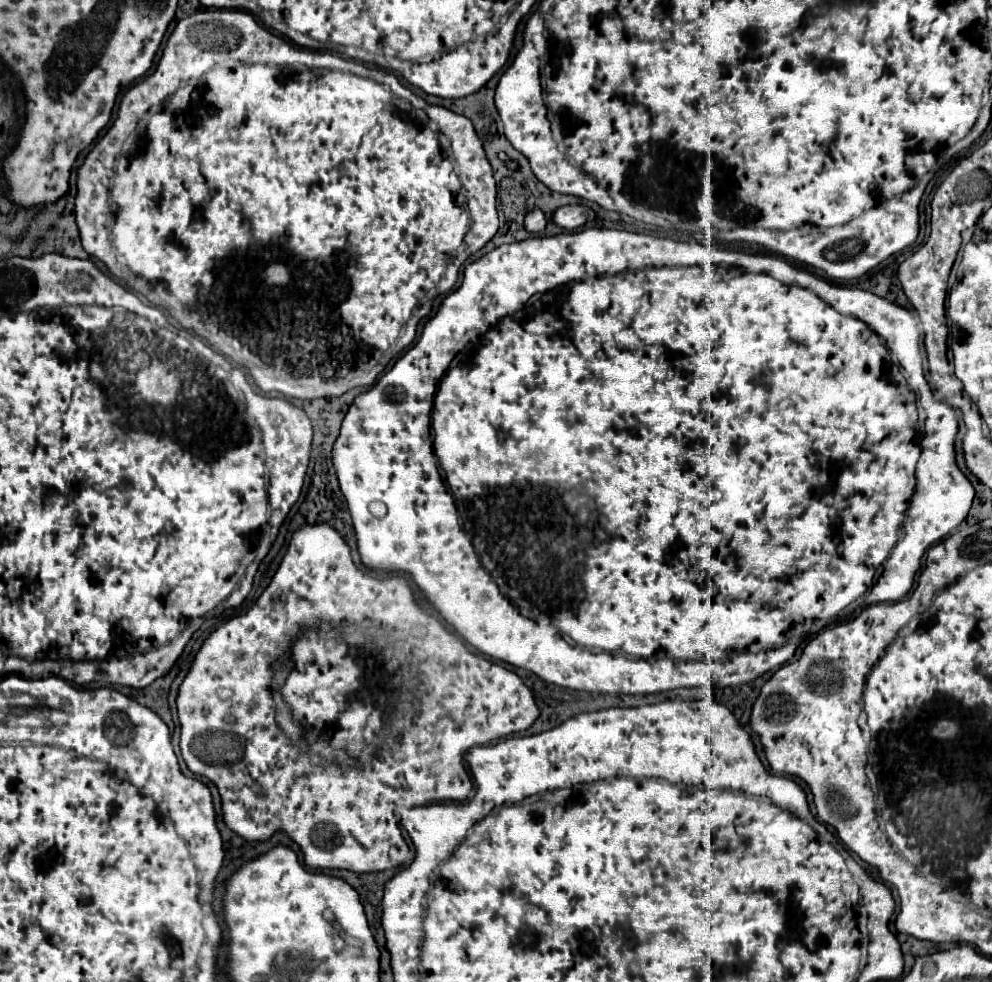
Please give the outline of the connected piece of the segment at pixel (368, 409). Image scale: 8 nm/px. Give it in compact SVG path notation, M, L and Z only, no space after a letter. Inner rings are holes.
M628 208L628 209L620 209L620 210L608 210L608 212L616 212L616 214L620 214L620 216L628 216L628 218L632 218L632 220L634 220L634 224L632 224L632 226L630 226L630 228L628 228L628 230L625 230L625 231L627 231L627 232L624 232L624 230L622 230L622 228L608 228L608 226L602 226L602 220L598 220L598 216L595 216L595 218L594 218L594 220L590 220L590 228L588 228L588 230L578 230L578 232L564 232L564 234L558 234L558 236L542 236L542 238L528 238L528 240L522 240L522 242L514 242L514 244L502 244L502 246L498 246L498 248L494 248L494 250L492 250L492 252L488 252L488 254L484 254L484 256L482 256L482 258L478 258L478 260L476 260L476 262L472 262L472 264L468 264L468 266L466 266L466 270L464 270L464 280L462 280L462 284L460 284L460 288L456 288L456 290L452 290L452 292L450 292L450 294L448 294L448 296L446 296L446 298L444 298L444 300L442 300L442 304L440 304L440 308L438 308L438 312L436 312L436 314L434 314L434 316L432 316L432 318L430 318L430 320L428 320L428 322L426 322L426 326L424 326L424 330L422 330L422 336L420 336L420 340L418 340L418 342L416 342L416 344L414 344L414 346L412 346L412 348L410 348L410 350L408 350L408 352L406 352L406 354L404 354L404 356L402 356L402 358L400 358L400 360L398 360L398 362L396 362L396 364L394 364L394 368L392 368L392 370L388 370L388 372L386 372L386 374L384 374L384 376L382 376L382 378L380 378L380 380L378 380L378 382L376 382L376 386L374 386L374 388L370 388L370 390L368 390L368 392L366 392L366 394L360 394L360 396L358 396L358 398L356 398L356 400L354 400L354 404L352 404L352 406L350 406L350 410L348 410L348 414L346 414L346 418L344 418L344 422L342 422L342 430L340 430L340 436L338 436L338 440L336 440L336 442L334 442L334 456L332 456L332 458L334 458L334 468L336 468L336 474L338 474L338 480L340 480L340 490L342 490L342 494L344 494L344 498L346 498L346 502L348 502L348 508L350 508L350 514L352 514L352 524L354 524L354 530L356 530L356 538L358 538L358 552L360 552L360 560L362 560L362 564L364 564L364 566L366 566L366 568L370 568L370 570L376 570L376 572L400 572L400 574L408 574L408 576L410 576L410 578L412 578L412 582L414 582L414 584L416 584L416 586L418 586L418 590L420 590L420 594L422 594L422 598L424 598L424 600L426 600L426 602L428 602L428 604L430 604L430 606L432 606L432 608L436 608L436 610L438 610L438 612L440 612L440 616L442 616L442 618L444 618L444 620L446 620L446 622L448 622L448 624L450 624L450 626L452 626L452 628L454 628L454 630L456 630L456 632L458 632L458 634L460 634L460 636L462 636L462 638L464 638L464 640L466 640L466 642L468 642L468 644L472 644L472 646L474 646L474 648L476 648L476 650L477 650L477 651L480 651L480 653L482 653L482 654L484 654L484 655L485 655L485 656L488 656L488 657L489 657L489 658L490 658L490 659L492 659L492 660L494 660L494 661L502 661L502 662L505 662L505 663L506 663L506 664L510 664L510 665L511 665L511 666L513 666L513 667L516 667L516 668L521 668L521 669L524 669L524 670L530 670L530 672L534 672L534 674L536 674L536 676L540 676L540 678L542 678L542 680L546 680L546 682L552 682L552 684L556 684L556 686L564 686L564 688L572 688L572 690L584 690L584 692L594 692L594 694L632 694L632 695L635 695L635 694L654 694L654 692L666 692L666 690L674 690L674 688L682 688L682 686L686 686L686 688L690 688L690 686L718 686L718 688L726 688L726 686L736 686L736 684L742 684L742 682L748 682L748 680L754 680L754 678L756 678L756 676L760 676L760 674L764 674L764 672L766 672L766 670L772 670L772 668L776 668L776 666L780 666L780 664L784 664L784 662L788 662L788 660L790 660L790 658L792 658L792 656L794 656L794 652L796 652L796 646L800 646L800 645L801 645L801 641L802 641L802 640L803 640L803 638L804 638L804 636L805 636L805 637L806 637L806 636L807 636L807 635L809 635L809 634L810 634L810 632L812 632L812 633L813 633L813 632L814 632L814 633L815 633L815 634L817 634L817 633L819 633L819 632L820 632L820 631L821 631L821 630L822 630L822 629L823 629L823 628L826 628L826 627L827 627L827 626L828 626L828 625L829 625L829 624L830 624L830 623L832 623L832 622L833 622L833 621L834 621L834 620L835 620L835 619L836 619L836 618L837 618L837 617L838 617L838 616L839 616L839 614L840 614L840 613L841 613L841 612L842 612L842 611L843 611L843 610L844 610L844 609L845 609L845 608L846 608L846 606L848 606L848 605L850 605L850 604L851 604L851 603L852 603L852 602L856 602L856 601L857 601L857 600L858 600L858 599L859 599L859 598L862 598L862 597L864 597L864 604L876 604L876 602L896 602L896 600L900 600L900 598L904 598L904 596L906 596L906 594L908 594L908 590L910 590L910 588L912 588L912 582L914 582L914 574L916 574L916 570L918 570L918 568L920 568L920 558L922 558L922 556L924 556L924 552L926 552L926 550L928 550L928 546L932 546L932 544L936 544L936 542L940 542L940 538L944 538L944 536L946 536L946 534L950 534L950 532L952 532L952 530L954 530L954 528L958 528L958 524L960 524L960 522L962 522L962 520L964 520L964 518L966 518L966 514L968 514L968 510L970 510L970 506L972 506L972 500L974 500L974 488L972 488L972 484L970 484L970 482L968 482L968 478L966 478L966 476L964 476L964 474L962 474L962 470L960 470L960 468L958 468L958 466L956 466L956 458L954 458L954 438L956 438L956 432L958 432L958 420L956 420L956 414L954 414L954 410L952 410L952 408L950 408L950 406L948 406L948 404L946 404L946 402L944 402L944 400L942 400L942 398L940 398L940 396L938 396L938 394L936 394L936 392L934 392L934 390L932 390L932 388L930 388L930 384L928 384L928 382L926 382L926 378L924 378L924 368L922 368L922 358L920 358L920 346L918 346L918 340L920 340L920 332L918 332L918 322L916 322L916 318L914 318L914 316L912 316L912 314L910 314L910 312L908 312L908 310L906 310L906 308L902 308L902 306L898 306L898 304L894 304L894 302L890 302L890 300L886 300L886 298L880 298L880 296L876 296L876 294L872 294L872 292L866 292L866 290L856 290L856 288L846 288L846 286L836 286L836 285L834 285L834 284L832 284L832 283L831 283L831 282L829 282L829 281L826 281L826 280L824 280L824 279L822 279L822 278L820 278L820 277L818 277L818 276L815 276L815 275L813 275L813 274L811 274L811 273L808 273L808 272L807 272L807 271L804 271L804 270L802 270L802 269L799 269L799 268L796 268L796 267L795 267L795 266L793 266L793 265L791 265L791 264L790 264L790 263L788 263L788 262L787 262L787 261L785 261L785 260L780 260L780 258L774 258L774 256L762 256L762 254L746 254L746 252L732 252L732 250L718 250L718 248L719 248L719 249L720 249L720 244L712 244L712 243L711 243L711 238L708 238L708 236L706 236L706 232L694 232L694 230L692 230L692 232L690 232L690 230L676 230L676 228L662 228L662 226L660 226L660 218L652 218L652 214L656 214L656 216L660 216L660 212L656 212L656 210L650 210L650 214L642 214L642 212L638 212L638 210L636 210L636 208ZM880 336L882 336L882 338L884 338L884 340L886 340L886 344L888 344L888 348L890 348L890 352L891 352L891 355L892 355L892 360L893 360L893 362L894 362L894 363L896 363L896 364L897 364L897 365L898 365L898 366L899 366L899 369L900 369L900 372L901 372L901 373L902 373L902 375L903 375L903 376L904 376L904 378L905 378L905 380L904 380L904 378L902 378L902 376L898 376L898 370L896 370L896 366L894 366L894 364L892 364L892 360L890 360L890 352L888 352L888 348L886 348L886 344L884 344L884 340L882 340L882 338L880 338ZM474 342L478 342L478 344L476 344L476 348L474 348L474 350L472 350L472 352L470 352L470 354L466 354L466 356L462 356L462 360L460 360L460 362L458 362L458 364L456 364L456 366L454 366L454 368L450 368L450 362L452 362L452 360L454 360L454 358L456 358L456 354L460 354L460 352L466 352L466 350L470 350L470 344L474 344ZM430 410L432 410L432 430L434 430L434 448L432 448L432 438L430 438ZM438 462L440 462L440 466L442 466L442 468L444 468L444 470L446 470L446 480L448 480L448 486L450 486L450 492L452 492L452 496L454 496L454 498L452 498L452 496L450 496L450 492L448 492L448 488L446 488L446 484L444 484L444 480L442 480L442 476L440 476L440 472L438 472ZM904 514L906 514L906 524L904 524L904 536L902 536L902 540L898 540L898 538L900 538L900 528L902 528L902 522L904 522ZM884 560L886 560L886 564L884 564L884 572L882 572L882 574L892 574L892 576L884 576L884 578L882 578L882 576L880 576L880 578L878 578L878 582L877 582L877 581L875 581L875 580L874 580L874 574L876 574L876 570L878 570L878 568L880 568L880 564L882 564L882 562L884 562ZM500 590L502 590L502 592L504 592L504 594L506 594L506 596L508 596L508 598L510 598L510 600L512 600L512 602L514 602L514 604L516 604L516 606L518 606L518 608L520 608L520 610L526 610L526 612L528 612L528 614L529 614L529 618L526 618L526 616L524 616L524 614L520 614L520 610L518 610L518 608L516 608L516 606L514 606L514 604L512 604L512 602L510 602L510 600L508 600L508 598L506 598L506 596L504 596L504 594L502 594L502 592L500 592ZM754 644L760 644L760 646L766 646L766 648L768 648L768 650L760 650L760 652L756 652L756 654L748 654L748 652L746 652L746 650L748 650L748 648L752 648L752 646L754 646Z

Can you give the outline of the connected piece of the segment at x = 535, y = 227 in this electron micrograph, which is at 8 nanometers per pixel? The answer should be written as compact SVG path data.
M534 208L532 212L526 214L524 226L528 232L542 232L546 228L546 214L540 208Z

